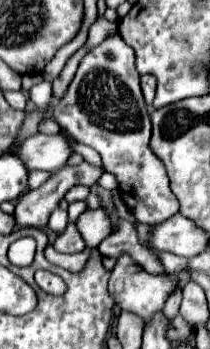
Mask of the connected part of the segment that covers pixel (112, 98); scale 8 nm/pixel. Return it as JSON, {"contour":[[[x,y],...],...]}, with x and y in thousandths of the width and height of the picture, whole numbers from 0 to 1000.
{"contour":[[[567,92],[510,103],[462,138],[395,160],[319,269],[252,315],[290,372],[367,407],[452,424],[500,487],[567,510],[586,579],[662,636],[738,648],[852,602],[852,579],[805,539],[786,476],[710,418],[719,344],[662,252],[643,149]]]}

